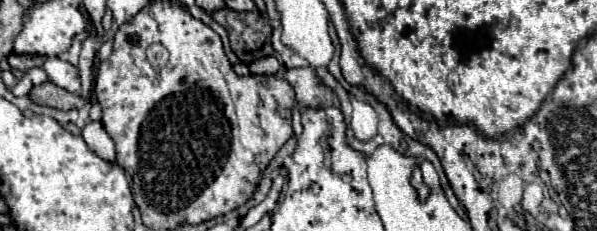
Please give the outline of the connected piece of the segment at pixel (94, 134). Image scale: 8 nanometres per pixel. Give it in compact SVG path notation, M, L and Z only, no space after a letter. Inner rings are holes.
M89 122L83 128L83 138L85 138L87 146L91 146L91 150L95 150L95 154L99 154L101 158L107 158L109 162L115 162L115 144L109 138L109 134L105 132L101 122Z

